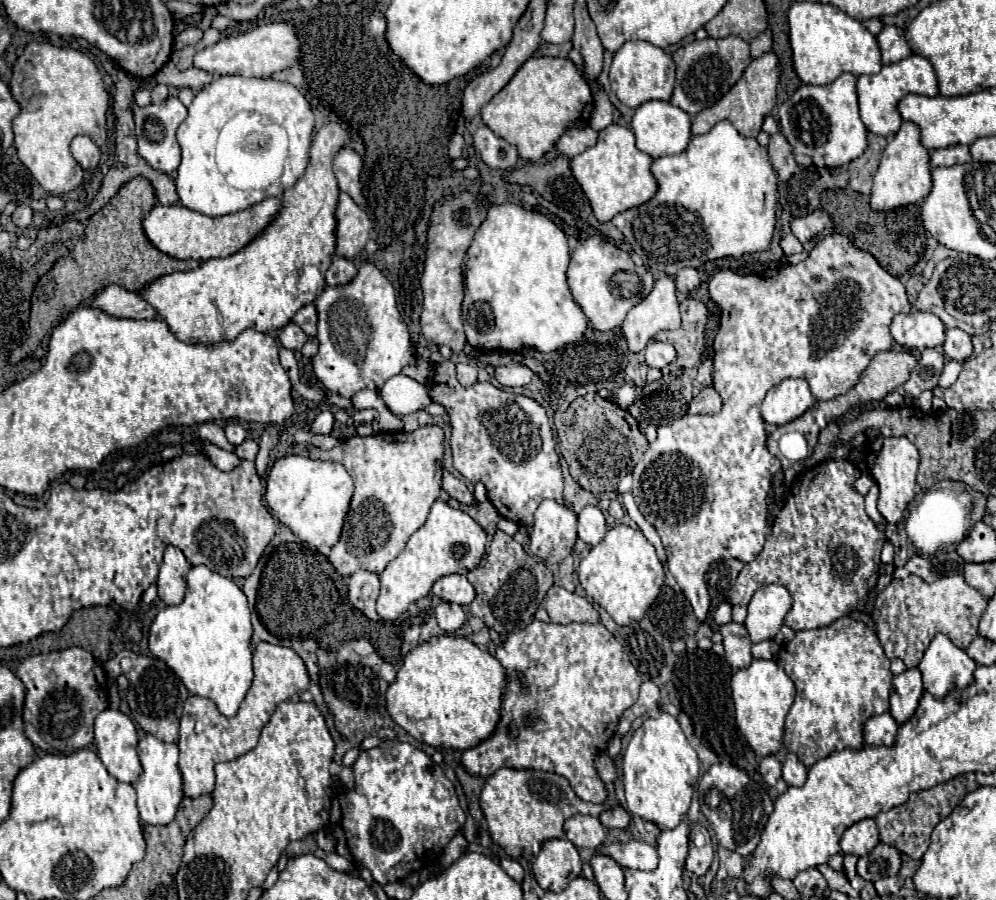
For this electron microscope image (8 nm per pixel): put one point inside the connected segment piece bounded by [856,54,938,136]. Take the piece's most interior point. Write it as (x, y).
(878, 94)

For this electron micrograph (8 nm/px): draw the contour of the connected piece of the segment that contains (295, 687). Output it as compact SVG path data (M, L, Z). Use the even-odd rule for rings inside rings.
M260 642L254 648L252 662L254 662L254 680L234 718L212 716L212 702L208 698L190 696L184 704L184 712L180 718L180 736L178 736L178 748L180 748L178 768L182 772L184 796L188 798L212 794L214 764L234 760L252 750L258 742L262 726L270 720L276 706L284 700L290 700L296 694L302 694L308 688L306 666L302 658L290 648Z

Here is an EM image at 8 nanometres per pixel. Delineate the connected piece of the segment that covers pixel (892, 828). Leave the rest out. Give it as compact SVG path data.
M970 772L970 774L956 776L956 778L948 780L948 782L942 782L938 786L930 788L930 790L910 794L906 804L900 804L900 806L896 806L896 808L892 808L888 812L880 812L874 818L876 826L880 830L880 842L894 846L898 852L906 854L912 860L922 860L922 856L924 856L924 852L926 852L926 848L930 844L930 834L936 828L936 824L940 820L944 820L960 804L960 800L964 800L964 796L974 792L976 788L978 788L976 776Z

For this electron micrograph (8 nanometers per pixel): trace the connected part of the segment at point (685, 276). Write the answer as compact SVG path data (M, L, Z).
M684 268L676 274L676 290L682 294L692 292L700 284L700 276L694 268Z

